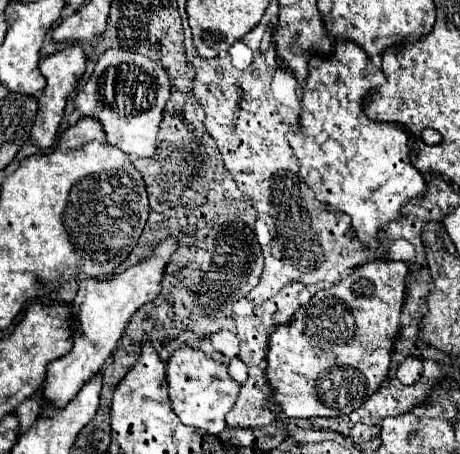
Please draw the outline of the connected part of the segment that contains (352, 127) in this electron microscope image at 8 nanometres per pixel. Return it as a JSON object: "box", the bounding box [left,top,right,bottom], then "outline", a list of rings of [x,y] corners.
{"box":[287,39,425,247],"outline":[[[337,39],[333,55],[313,55],[309,59],[309,75],[303,85],[301,97],[301,115],[299,127],[289,131],[287,139],[299,159],[301,177],[313,189],[315,197],[321,203],[327,203],[343,213],[347,213],[353,221],[353,229],[357,237],[369,247],[379,247],[379,231],[385,223],[399,219],[399,209],[425,193],[425,179],[423,175],[411,165],[409,151],[411,139],[409,133],[395,125],[395,123],[375,123],[363,113],[363,97],[371,91],[371,87],[381,87],[385,83],[385,75],[379,63],[365,55],[365,51],[347,39]]]}

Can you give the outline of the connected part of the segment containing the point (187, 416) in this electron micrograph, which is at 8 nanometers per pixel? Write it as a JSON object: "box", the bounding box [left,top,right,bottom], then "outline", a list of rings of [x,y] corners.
{"box":[167,347,241,435],"outline":[[[181,347],[173,353],[167,363],[167,383],[171,405],[177,417],[185,425],[197,427],[209,435],[219,435],[225,429],[225,415],[235,405],[241,389],[241,385],[229,377],[225,365],[207,359],[201,351],[191,347]]]}

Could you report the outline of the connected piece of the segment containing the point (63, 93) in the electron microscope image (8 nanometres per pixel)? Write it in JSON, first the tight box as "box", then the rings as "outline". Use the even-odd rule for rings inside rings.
{"box":[31,45,87,149],"outline":[[[73,45],[73,47],[67,47],[63,51],[57,51],[53,55],[47,55],[41,61],[39,67],[41,67],[41,73],[47,79],[47,87],[45,87],[43,95],[39,97],[39,111],[37,111],[37,117],[33,121],[33,129],[31,129],[31,143],[37,145],[39,149],[47,149],[47,147],[53,145],[59,123],[63,119],[63,109],[65,109],[65,103],[67,103],[67,97],[71,95],[77,81],[85,73],[85,63],[87,63],[87,57],[85,57],[85,53],[79,45]]]}

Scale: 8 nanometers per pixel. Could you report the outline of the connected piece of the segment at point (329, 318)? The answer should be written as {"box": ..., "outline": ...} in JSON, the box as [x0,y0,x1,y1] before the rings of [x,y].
{"box":[267,259,409,417],"outline":[[[375,259],[363,263],[353,275],[341,279],[327,291],[313,295],[311,303],[303,305],[289,323],[279,325],[269,339],[267,353],[267,381],[273,387],[273,401],[281,405],[287,417],[339,417],[355,411],[359,401],[369,399],[379,383],[381,375],[387,375],[391,363],[393,341],[401,327],[399,315],[405,295],[405,277],[409,273],[403,261]]]}

